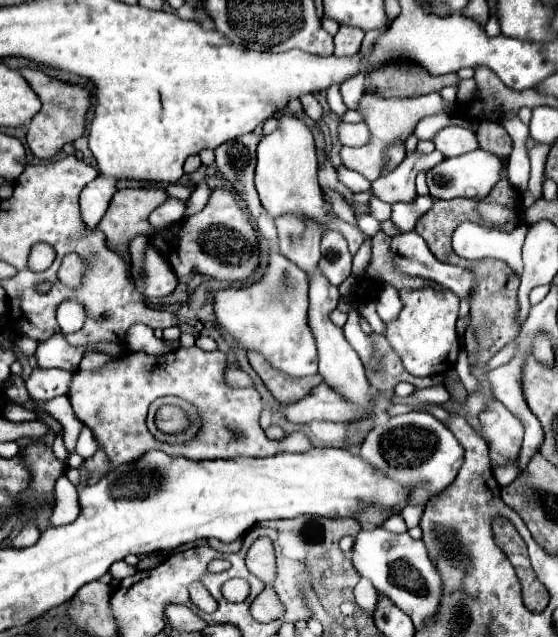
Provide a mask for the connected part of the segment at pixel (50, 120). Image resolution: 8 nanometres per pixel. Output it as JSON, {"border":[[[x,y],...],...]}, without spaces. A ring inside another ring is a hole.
{"border":[[[22,67],[20,73],[42,101],[42,109],[34,115],[34,119],[28,125],[26,144],[34,157],[52,159],[66,143],[76,141],[84,133],[84,119],[90,107],[90,95],[78,85],[68,85],[58,79],[50,79],[36,67]]]}

